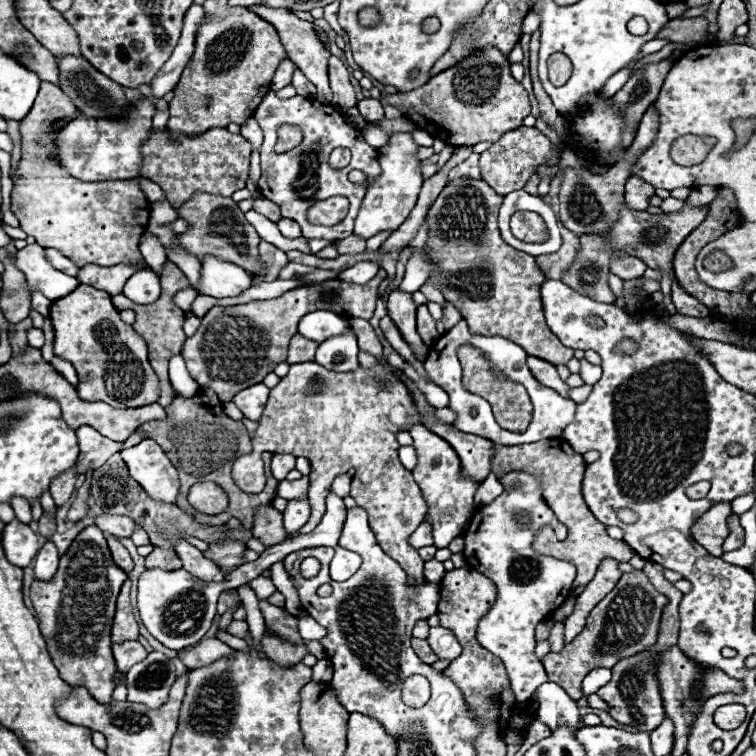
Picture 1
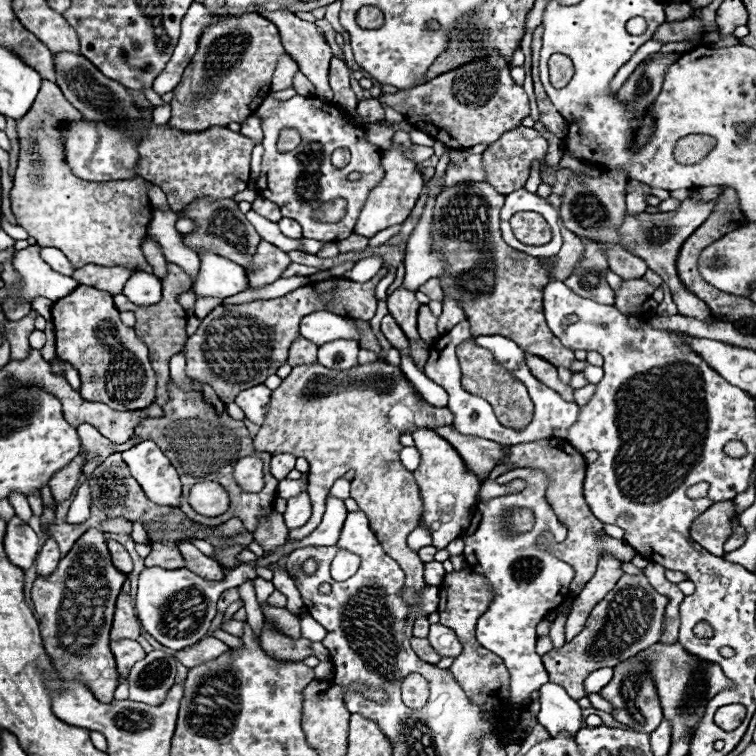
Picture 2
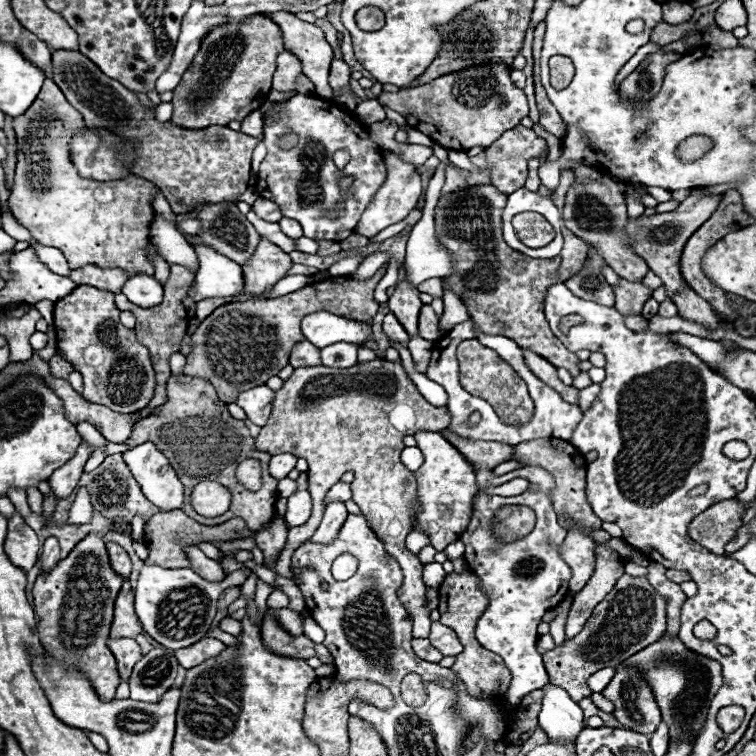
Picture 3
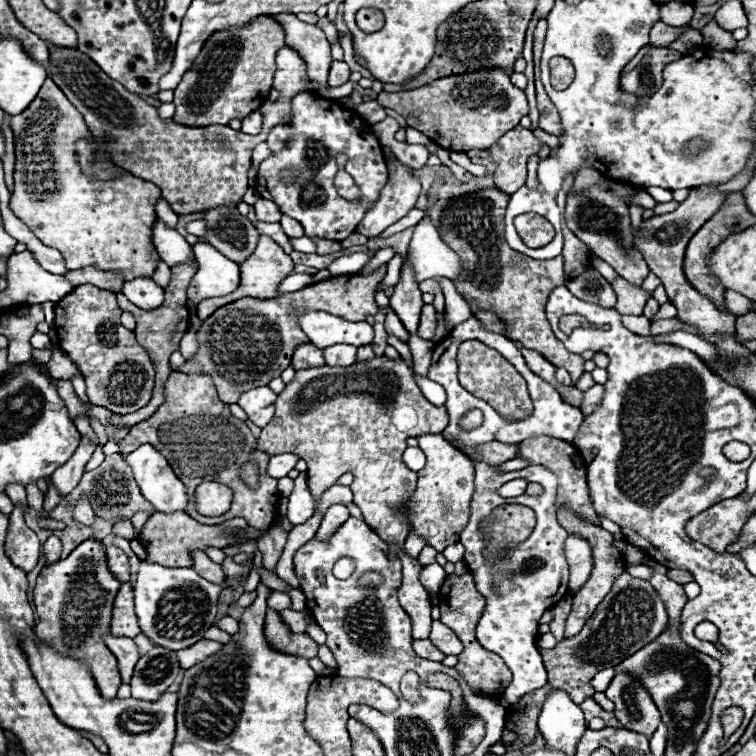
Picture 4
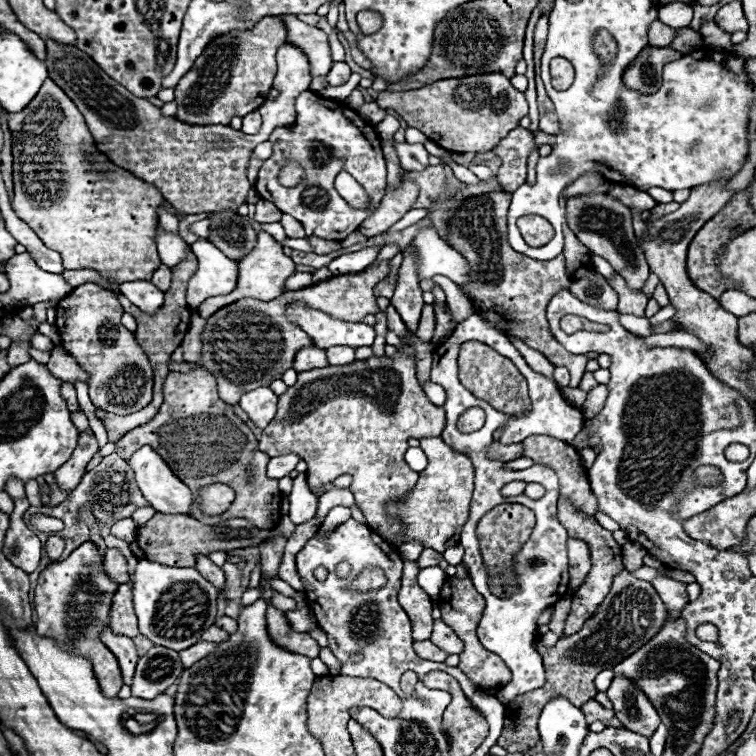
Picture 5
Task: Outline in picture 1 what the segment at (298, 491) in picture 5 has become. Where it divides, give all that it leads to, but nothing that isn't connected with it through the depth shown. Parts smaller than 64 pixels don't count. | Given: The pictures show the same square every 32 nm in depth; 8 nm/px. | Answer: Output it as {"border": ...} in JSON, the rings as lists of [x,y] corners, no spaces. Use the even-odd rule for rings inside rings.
{"border":[[[306,498],[290,500],[284,510],[284,528],[292,534],[308,522],[308,516],[310,516],[310,504]]]}

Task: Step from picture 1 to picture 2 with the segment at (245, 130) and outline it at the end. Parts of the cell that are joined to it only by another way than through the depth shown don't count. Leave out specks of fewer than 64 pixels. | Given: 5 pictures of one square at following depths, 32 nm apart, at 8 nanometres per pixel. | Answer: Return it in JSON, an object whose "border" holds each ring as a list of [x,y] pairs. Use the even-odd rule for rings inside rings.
{"border":[[[252,114],[248,116],[244,122],[242,122],[242,130],[240,130],[244,136],[256,140],[256,144],[262,142],[262,126],[260,126],[260,120],[258,120],[258,114]]]}

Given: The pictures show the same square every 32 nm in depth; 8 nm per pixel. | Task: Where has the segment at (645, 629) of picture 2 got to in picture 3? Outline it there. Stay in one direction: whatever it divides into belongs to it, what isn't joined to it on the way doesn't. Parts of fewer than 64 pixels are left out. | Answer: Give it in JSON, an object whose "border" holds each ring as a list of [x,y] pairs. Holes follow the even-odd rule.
{"border":[[[622,574],[612,592],[594,608],[592,618],[588,618],[584,624],[584,630],[572,640],[566,640],[554,650],[542,654],[550,684],[564,688],[574,702],[592,696],[592,690],[586,682],[594,672],[606,666],[622,664],[626,658],[640,652],[666,632],[664,606],[664,598],[648,584],[646,578]]]}

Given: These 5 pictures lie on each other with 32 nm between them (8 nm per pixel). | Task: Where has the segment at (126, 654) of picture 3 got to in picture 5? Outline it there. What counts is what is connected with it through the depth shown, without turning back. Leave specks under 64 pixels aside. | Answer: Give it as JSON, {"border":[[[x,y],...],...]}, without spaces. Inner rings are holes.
{"border":[[[108,626],[104,628],[104,632],[100,634],[100,640],[110,648],[110,652],[114,652],[114,656],[118,658],[118,664],[120,664],[120,670],[122,670],[122,676],[124,676],[124,684],[132,684],[132,676],[134,676],[136,662],[138,662],[138,656],[136,656],[136,646],[132,642],[132,638],[128,636],[122,636],[122,634],[114,634]]]}

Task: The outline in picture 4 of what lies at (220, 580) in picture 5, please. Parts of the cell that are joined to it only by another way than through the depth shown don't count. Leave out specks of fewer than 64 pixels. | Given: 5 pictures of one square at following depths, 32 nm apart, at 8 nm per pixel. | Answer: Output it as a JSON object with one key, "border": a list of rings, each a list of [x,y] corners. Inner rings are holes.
{"border":[[[192,552],[192,558],[194,558],[194,566],[192,566],[192,568],[194,568],[202,578],[206,578],[206,580],[210,580],[210,582],[214,582],[214,584],[222,584],[222,582],[224,582],[222,566],[214,564],[204,552]]]}

